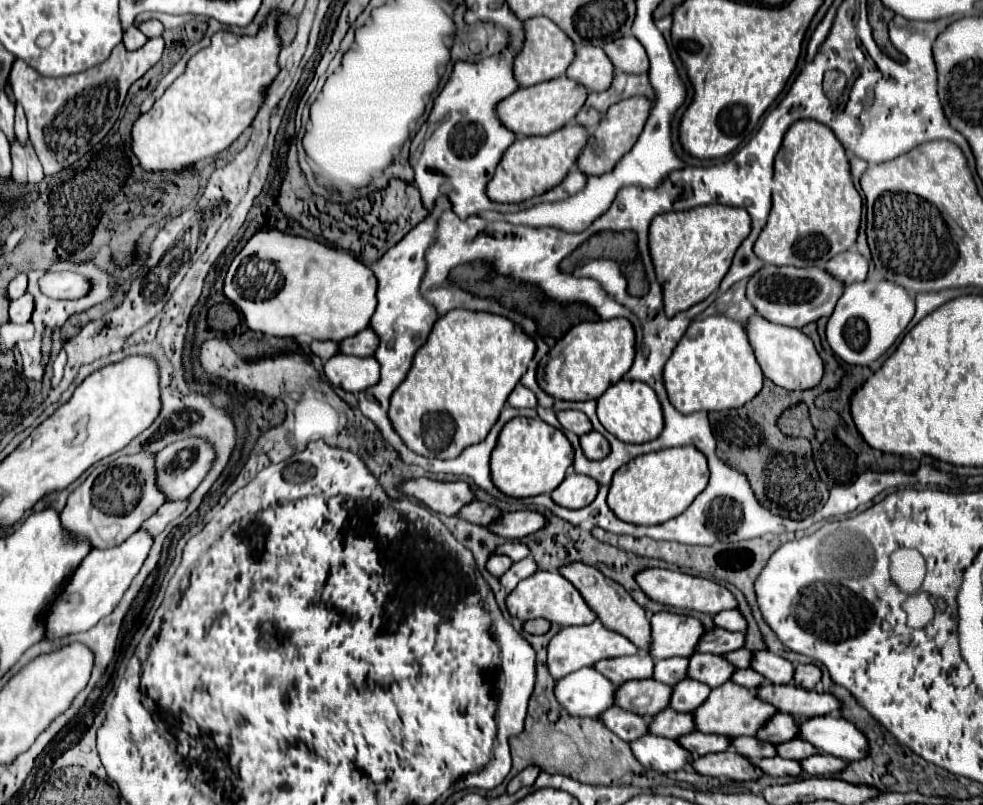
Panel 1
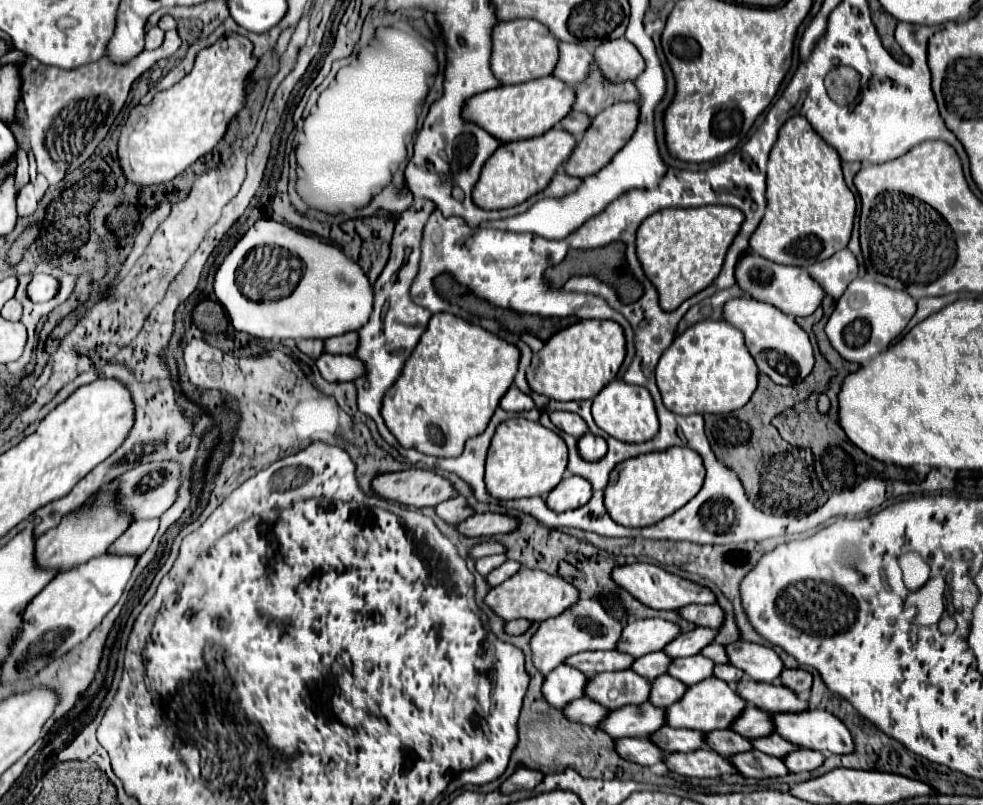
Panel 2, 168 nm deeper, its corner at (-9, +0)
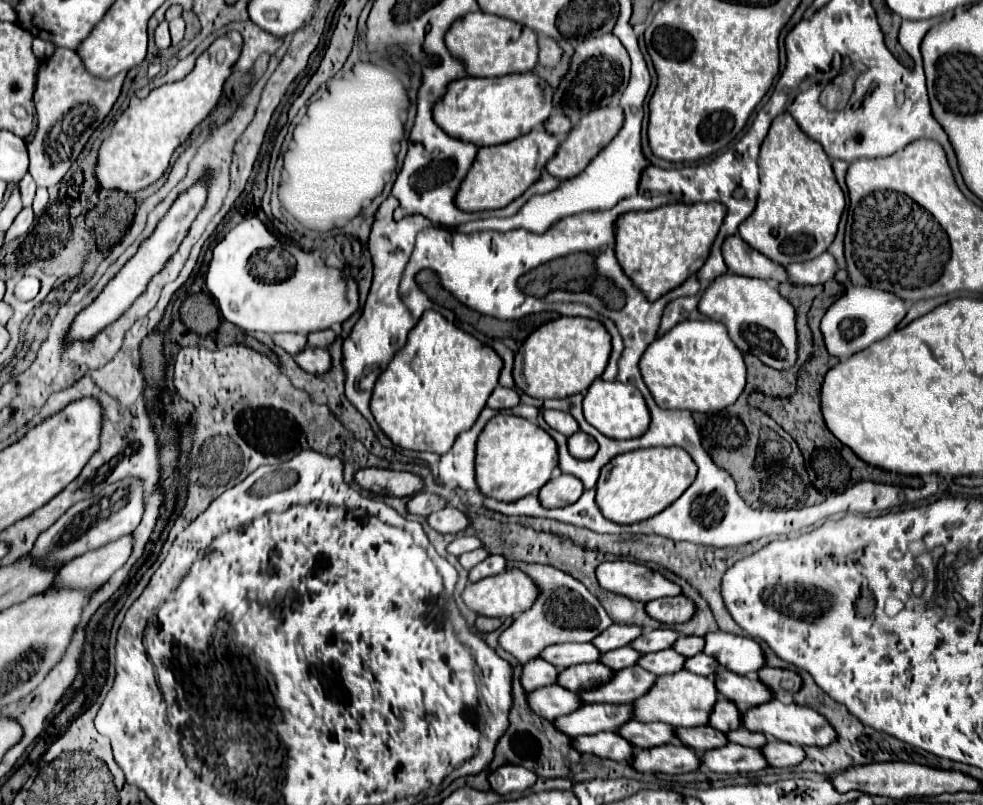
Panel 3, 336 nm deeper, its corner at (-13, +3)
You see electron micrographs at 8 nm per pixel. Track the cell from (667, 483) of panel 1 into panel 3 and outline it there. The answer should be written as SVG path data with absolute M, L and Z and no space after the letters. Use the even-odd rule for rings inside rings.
M643 448L619 454L611 460L609 478L597 488L595 502L607 520L629 525L651 518L673 504L695 480L695 462L683 448Z

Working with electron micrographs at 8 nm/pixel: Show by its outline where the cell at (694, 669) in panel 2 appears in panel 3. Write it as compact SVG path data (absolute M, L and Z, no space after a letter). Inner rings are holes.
M663 650L663 652L653 652L653 654L651 652L643 654L643 660L639 660L637 666L659 676L659 674L673 674L673 672L683 670L683 662L685 662L685 656L673 650Z

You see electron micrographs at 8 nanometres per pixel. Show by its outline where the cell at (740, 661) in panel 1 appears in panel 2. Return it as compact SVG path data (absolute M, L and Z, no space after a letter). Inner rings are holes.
M719 643L707 645L707 647L705 647L701 653L703 653L705 657L713 659L715 663L729 663L729 661L727 661L727 649L725 649L723 645L719 645Z

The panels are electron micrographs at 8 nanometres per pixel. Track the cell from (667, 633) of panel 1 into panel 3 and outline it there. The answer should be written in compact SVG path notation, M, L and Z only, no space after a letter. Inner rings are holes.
M611 624L611 628L607 628L607 632L599 634L595 640L591 640L591 644L595 648L599 648L599 652L607 652L607 650L613 650L613 648L627 646L631 640L635 640L641 634L643 634L643 628L639 628L639 626Z

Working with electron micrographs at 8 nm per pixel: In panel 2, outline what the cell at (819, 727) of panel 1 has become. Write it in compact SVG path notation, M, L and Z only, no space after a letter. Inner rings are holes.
M809 709L801 713L779 713L773 715L773 723L775 733L805 749L837 755L855 751L853 735L847 731L847 725L827 711Z

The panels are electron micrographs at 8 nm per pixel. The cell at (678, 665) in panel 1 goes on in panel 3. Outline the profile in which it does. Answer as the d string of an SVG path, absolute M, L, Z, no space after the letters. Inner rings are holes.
M617 648L611 652L603 652L603 660L599 660L601 664L605 664L611 670L619 670L619 668L627 668L627 666L635 666L635 662L639 660L641 652L633 650L633 648Z

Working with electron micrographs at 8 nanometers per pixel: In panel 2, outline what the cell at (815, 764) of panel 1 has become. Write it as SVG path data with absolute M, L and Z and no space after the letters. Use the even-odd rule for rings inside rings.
M799 749L785 757L785 765L791 773L813 771L813 769L819 769L823 763L825 763L825 755L819 751L811 751L811 749Z

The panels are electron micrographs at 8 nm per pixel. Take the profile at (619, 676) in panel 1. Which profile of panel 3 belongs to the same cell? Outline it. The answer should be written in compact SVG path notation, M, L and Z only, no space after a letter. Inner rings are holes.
M589 642L585 644L553 644L551 648L543 650L543 660L555 664L555 668L563 670L581 662L597 662L601 652L591 648Z

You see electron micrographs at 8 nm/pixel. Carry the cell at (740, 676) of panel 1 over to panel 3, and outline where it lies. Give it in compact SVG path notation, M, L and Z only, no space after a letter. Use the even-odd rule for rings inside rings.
M691 656L687 658L687 664L683 664L685 670L689 672L695 672L695 674L701 674L701 676L713 676L715 670L717 670L717 660L713 660L711 656Z

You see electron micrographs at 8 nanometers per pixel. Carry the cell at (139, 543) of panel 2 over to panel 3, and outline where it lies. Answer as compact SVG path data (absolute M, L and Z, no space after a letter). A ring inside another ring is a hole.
M121 536L119 540L107 544L105 548L87 552L71 560L59 570L59 576L55 576L55 584L51 584L51 590L57 588L91 590L95 586L105 584L113 576L113 572L127 562L131 548L133 548L133 538Z

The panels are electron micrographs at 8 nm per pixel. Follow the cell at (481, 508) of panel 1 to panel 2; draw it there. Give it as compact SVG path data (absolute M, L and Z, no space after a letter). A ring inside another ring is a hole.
M455 497L445 503L439 503L435 507L435 511L441 519L445 519L447 523L453 523L453 525L459 525L461 519L469 519L471 515L475 515L475 511L465 503L465 497Z

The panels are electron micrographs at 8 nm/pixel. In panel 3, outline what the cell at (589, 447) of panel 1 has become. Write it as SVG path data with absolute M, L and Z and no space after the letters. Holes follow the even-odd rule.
M575 432L571 438L567 438L567 448L569 448L569 454L573 458L579 458L579 460L587 460L591 456L595 456L597 452L597 442L587 436L585 432Z

